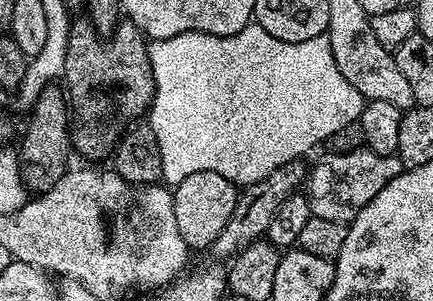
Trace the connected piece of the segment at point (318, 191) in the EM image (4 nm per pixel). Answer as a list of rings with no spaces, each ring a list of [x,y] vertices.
[[[361,148],[345,154],[325,153],[324,159],[306,174],[306,193],[310,200],[313,218],[338,220],[351,223],[352,219],[398,176],[402,169],[396,154],[376,154],[373,150]]]

